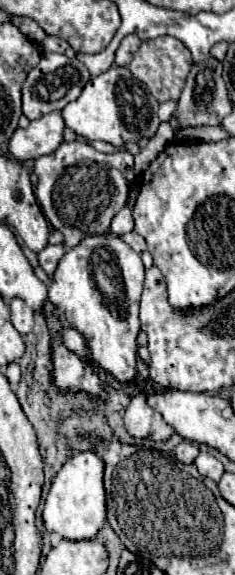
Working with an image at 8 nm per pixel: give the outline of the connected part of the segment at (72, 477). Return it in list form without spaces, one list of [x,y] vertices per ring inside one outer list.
[[[79,452],[69,458],[57,472],[51,490],[45,498],[43,522],[47,530],[61,534],[69,540],[93,538],[105,524],[105,488],[103,488],[103,460],[93,452]]]

